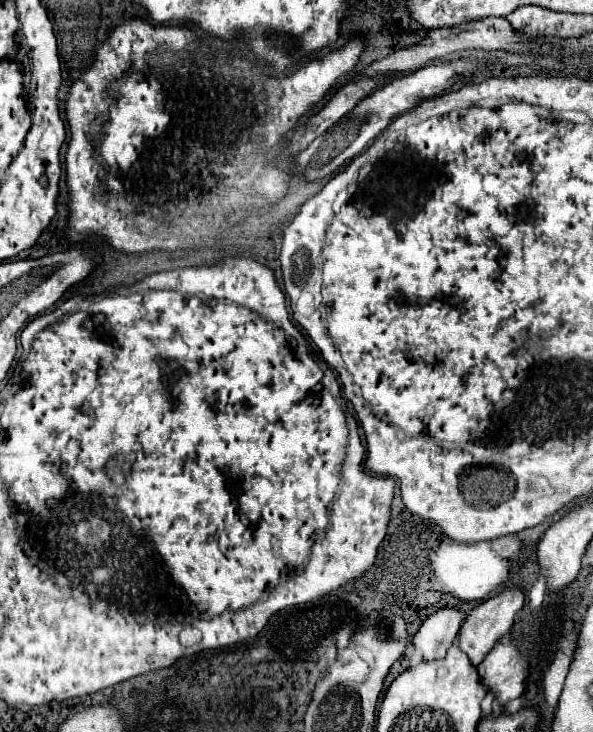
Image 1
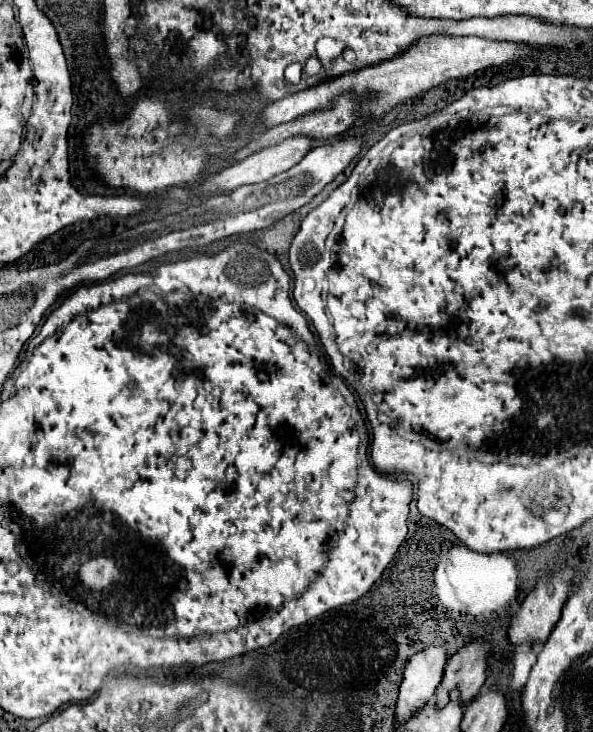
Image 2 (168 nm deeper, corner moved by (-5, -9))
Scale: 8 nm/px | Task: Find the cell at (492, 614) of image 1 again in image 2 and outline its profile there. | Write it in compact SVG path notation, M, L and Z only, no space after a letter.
M476 641L476 643L460 649L454 657L450 657L450 661L446 663L446 669L444 669L442 683L436 689L436 697L434 697L436 709L442 709L442 705L448 703L450 691L454 691L454 689L458 689L462 705L468 705L472 701L472 697L478 697L480 687L486 681L488 649L490 649L490 645Z

